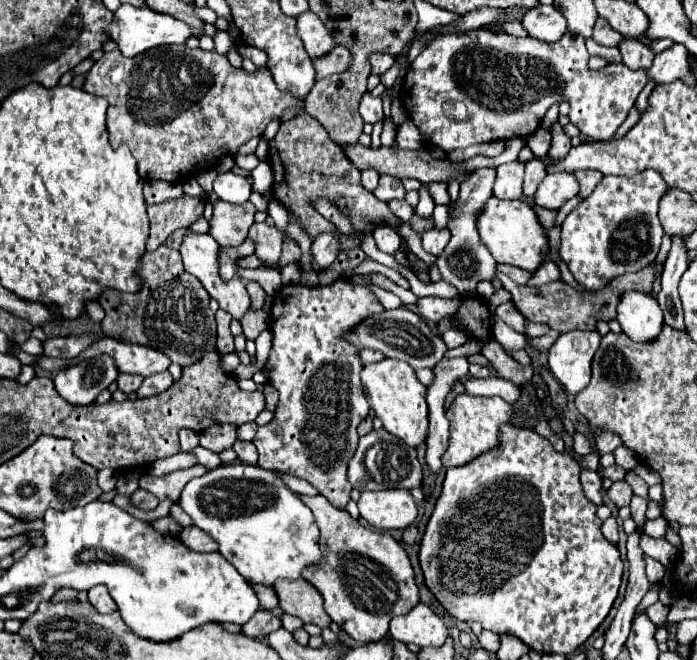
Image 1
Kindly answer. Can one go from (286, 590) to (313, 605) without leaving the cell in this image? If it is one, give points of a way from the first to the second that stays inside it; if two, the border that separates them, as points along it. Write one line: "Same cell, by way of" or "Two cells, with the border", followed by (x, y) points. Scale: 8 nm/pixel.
Same cell, by way of (299, 604)

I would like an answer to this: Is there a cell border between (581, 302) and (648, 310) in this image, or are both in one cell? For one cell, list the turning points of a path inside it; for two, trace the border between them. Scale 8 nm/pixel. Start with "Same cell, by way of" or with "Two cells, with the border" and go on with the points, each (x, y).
Two cells, with the border (616, 319), (616, 310), (620, 298), (625, 293), (636, 291), (646, 293), (647, 295), (651, 295)

